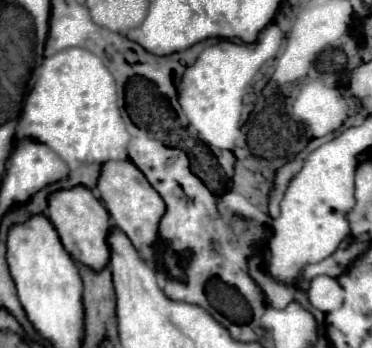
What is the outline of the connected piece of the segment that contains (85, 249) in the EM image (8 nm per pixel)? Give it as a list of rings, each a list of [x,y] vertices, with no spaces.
[[[84,186],[74,188],[62,188],[48,196],[48,210],[46,216],[54,224],[54,228],[60,234],[60,240],[66,248],[66,252],[82,266],[90,266],[92,270],[102,270],[108,264],[110,250],[106,244],[106,236],[110,232],[110,214],[102,206],[100,200],[94,198],[94,194]]]

